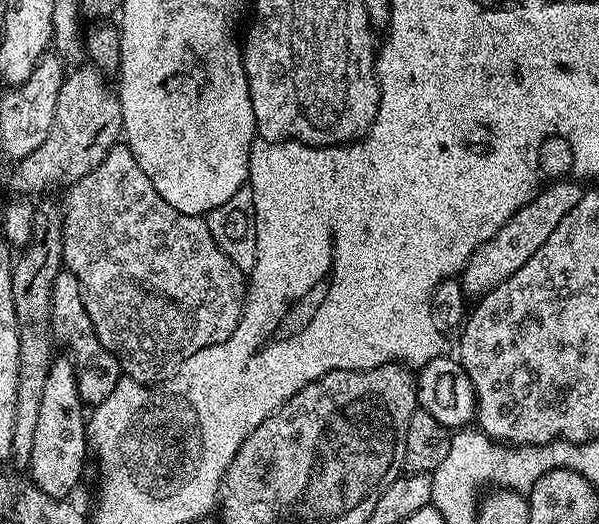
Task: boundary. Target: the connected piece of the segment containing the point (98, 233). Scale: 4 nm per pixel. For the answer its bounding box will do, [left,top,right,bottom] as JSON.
[60,146,247,386]

